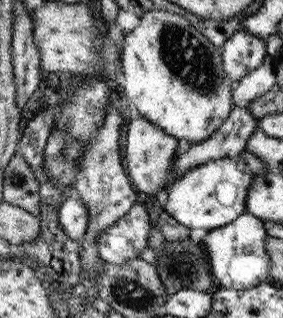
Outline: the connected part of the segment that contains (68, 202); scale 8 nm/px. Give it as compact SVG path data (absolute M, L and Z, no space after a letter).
M77 195L62 201L61 207L57 209L57 222L59 228L71 238L81 240L87 229L87 206L79 200Z

